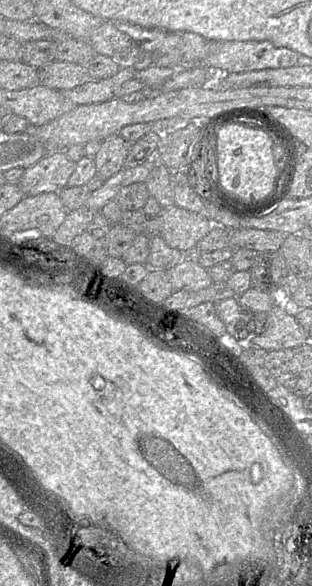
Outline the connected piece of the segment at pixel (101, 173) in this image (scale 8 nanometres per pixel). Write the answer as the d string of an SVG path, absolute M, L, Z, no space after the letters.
M118 134L111 135L101 141L94 158L97 176L103 180L108 180L120 172L124 168L130 146L131 144Z

